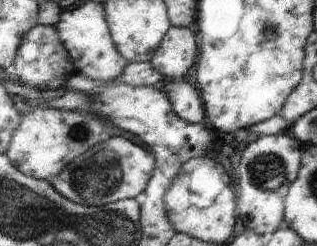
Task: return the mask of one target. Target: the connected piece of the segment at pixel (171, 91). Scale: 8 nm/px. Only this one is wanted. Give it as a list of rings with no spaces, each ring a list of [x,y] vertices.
[[[184,79],[166,81],[162,85],[162,91],[166,91],[176,115],[186,119],[188,123],[198,125],[198,123],[208,121],[208,113],[204,113],[206,103],[202,103],[202,97],[192,83],[188,83]]]

